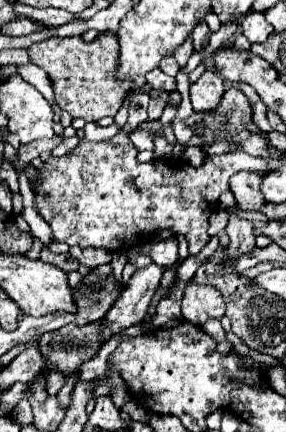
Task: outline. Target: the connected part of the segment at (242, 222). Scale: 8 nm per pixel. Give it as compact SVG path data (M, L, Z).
M229 213L229 223L225 227L231 243L229 243L229 257L239 257L243 253L249 253L255 247L255 235L253 225L247 219L241 219L237 213Z

